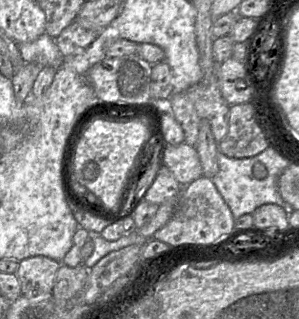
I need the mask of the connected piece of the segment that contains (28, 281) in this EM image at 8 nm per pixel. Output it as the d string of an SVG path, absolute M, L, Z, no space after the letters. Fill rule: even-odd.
M33 256L19 262L17 277L21 293L26 298L52 293L56 273L61 262L46 256Z

